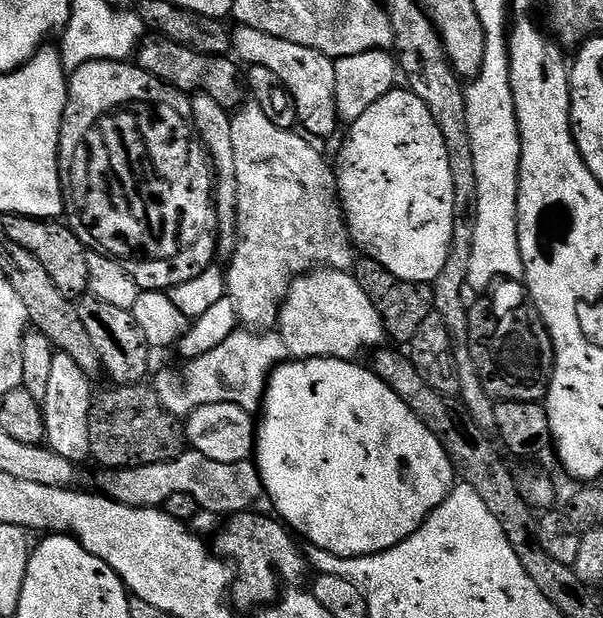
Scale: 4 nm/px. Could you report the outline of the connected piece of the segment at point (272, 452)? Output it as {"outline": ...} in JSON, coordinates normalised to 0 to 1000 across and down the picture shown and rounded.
{"outline":[[[486,581],[456,594],[451,607],[446,608],[446,620],[439,626],[439,650],[436,670],[431,673],[434,678],[430,678],[423,725],[423,748],[428,762],[433,764],[438,799],[453,812],[464,845],[471,846],[481,861],[498,867],[501,874],[506,871],[507,880],[570,905],[620,898],[662,882],[670,872],[682,869],[682,862],[693,859],[701,850],[701,843],[721,822],[735,817],[735,811],[755,786],[751,748],[741,739],[735,720],[728,720],[721,701],[715,701],[715,694],[708,694],[708,688],[701,688],[697,675],[672,654],[668,642],[662,642],[662,636],[655,636],[655,629],[648,629],[625,608],[624,599],[614,597],[610,592],[607,592],[609,595],[597,594],[595,589],[597,586],[575,581]]]}

